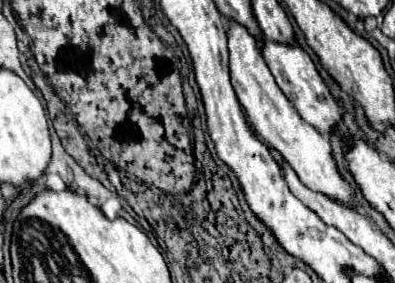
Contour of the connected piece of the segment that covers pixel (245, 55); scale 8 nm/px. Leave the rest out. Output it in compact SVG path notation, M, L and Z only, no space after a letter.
M228 22L228 52L230 52L230 78L234 92L246 110L250 122L254 124L256 132L272 146L276 148L288 164L294 168L298 178L314 192L322 192L340 204L350 206L350 186L336 170L336 162L332 158L332 148L328 138L324 138L314 126L302 120L302 116L296 112L296 108L290 104L290 100L284 96L284 92L278 88L274 76L270 74L262 52L258 50L258 40L252 34L246 34L246 26L238 26L238 22Z

